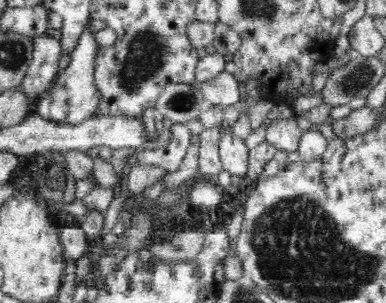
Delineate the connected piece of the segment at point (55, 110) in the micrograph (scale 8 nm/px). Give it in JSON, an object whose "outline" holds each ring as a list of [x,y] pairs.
{"outline":[[[87,25],[74,52],[72,52],[72,62],[70,62],[68,68],[62,74],[57,74],[51,88],[34,102],[36,114],[46,121],[52,121],[52,123],[58,125],[76,126],[92,118],[99,97],[93,83],[95,54],[98,46],[94,39],[94,31],[90,29],[90,25]]]}

